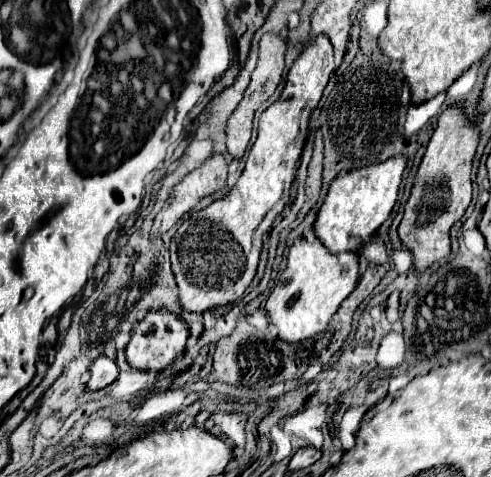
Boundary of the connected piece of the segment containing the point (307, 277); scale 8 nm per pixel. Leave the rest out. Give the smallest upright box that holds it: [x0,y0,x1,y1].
[265,238,359,342]

